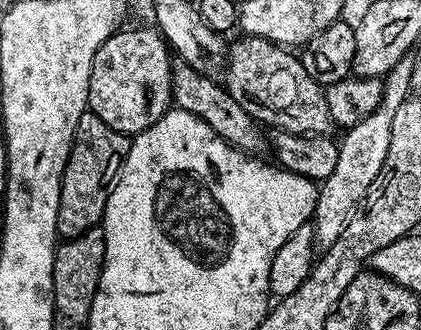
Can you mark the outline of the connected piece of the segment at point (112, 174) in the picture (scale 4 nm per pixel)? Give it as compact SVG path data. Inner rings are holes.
M85 111L78 119L72 150L60 184L60 206L56 220L56 232L65 238L76 237L87 229L97 228L104 219L104 203L110 186L115 182L124 156L130 151L132 137L122 131L114 131L110 123L102 123L98 115Z

